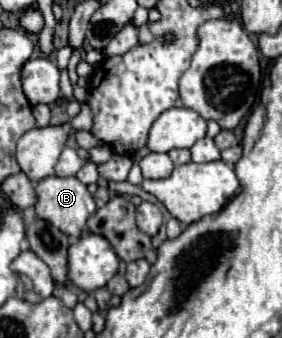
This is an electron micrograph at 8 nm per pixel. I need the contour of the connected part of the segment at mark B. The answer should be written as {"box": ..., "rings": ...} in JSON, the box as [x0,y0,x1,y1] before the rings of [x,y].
{"box":[36,177,96,235],"rings":[[[46,177],[42,181],[38,181],[36,185],[36,215],[40,219],[50,221],[52,225],[56,225],[60,231],[64,231],[66,235],[80,235],[86,229],[86,221],[88,217],[96,211],[96,201],[92,197],[92,193],[88,191],[88,187],[78,179],[78,177]]]}

